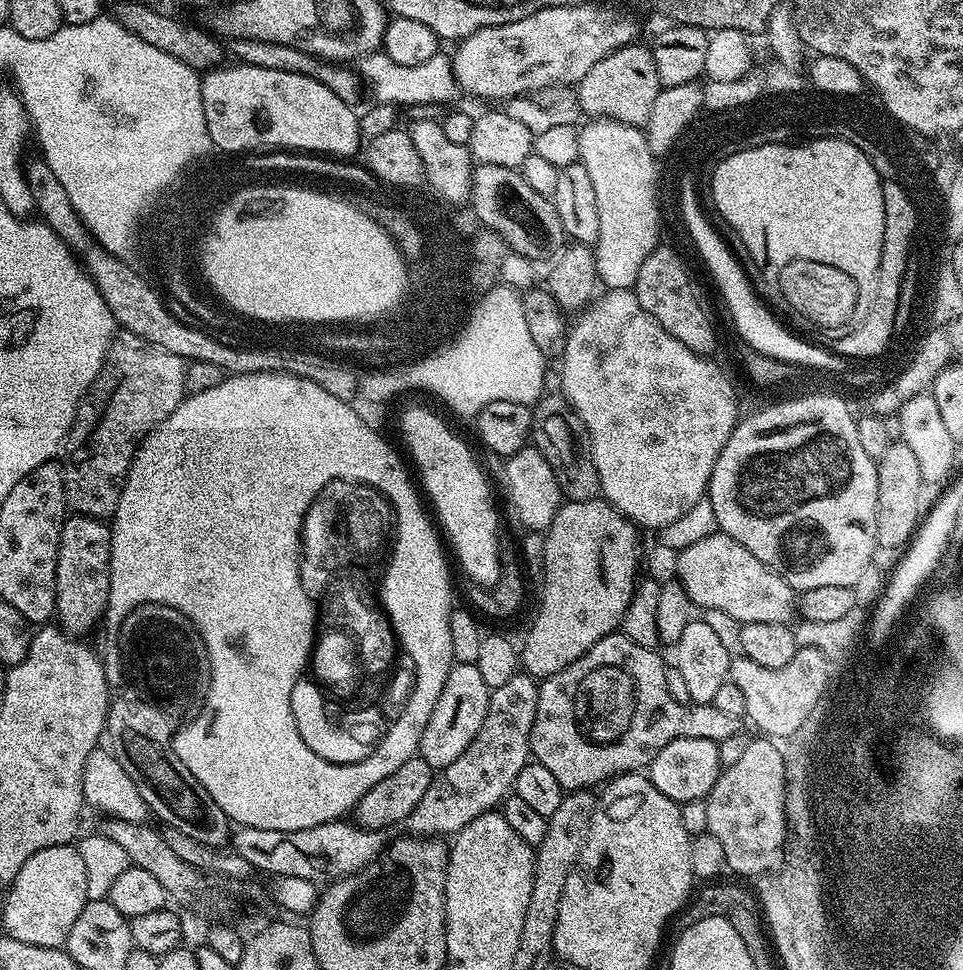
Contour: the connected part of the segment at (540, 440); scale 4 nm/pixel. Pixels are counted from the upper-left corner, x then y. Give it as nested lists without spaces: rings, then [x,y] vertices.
[[[563,395],[540,397],[534,408],[535,424],[530,437],[531,443],[550,462],[554,476],[560,487],[561,497],[569,500],[595,500],[601,495],[598,470],[592,457],[592,439],[580,417],[572,410]]]

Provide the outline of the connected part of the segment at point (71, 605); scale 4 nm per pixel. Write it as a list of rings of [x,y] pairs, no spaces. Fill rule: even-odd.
[[[75,514],[65,519],[58,542],[55,614],[63,631],[77,638],[84,638],[95,624],[97,627],[103,621],[110,594],[111,557],[112,529],[105,521]]]

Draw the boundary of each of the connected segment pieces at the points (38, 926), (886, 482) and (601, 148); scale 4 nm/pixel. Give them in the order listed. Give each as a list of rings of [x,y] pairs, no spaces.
[[[72,844],[46,846],[46,850],[30,854],[26,866],[18,870],[18,878],[14,878],[7,892],[3,931],[18,938],[18,942],[30,942],[43,948],[61,947],[68,939],[70,926],[74,926],[78,914],[82,914],[82,906],[89,901],[86,867],[79,847]]]
[[[903,438],[893,439],[890,450],[876,461],[878,470],[878,506],[876,522],[880,525],[880,541],[883,544],[906,549],[920,529],[926,511],[920,506],[922,489],[926,478],[922,478],[922,469],[910,446]]]
[[[592,118],[587,123],[585,128],[579,129],[579,163],[584,164],[589,171],[590,182],[594,185],[594,198],[598,198],[600,236],[594,245],[596,275],[605,289],[632,288],[638,278],[638,272],[642,270],[642,264],[654,250],[655,240],[659,238],[662,214],[660,214],[660,196],[656,193],[658,160],[650,150],[647,135],[637,125],[603,118]]]

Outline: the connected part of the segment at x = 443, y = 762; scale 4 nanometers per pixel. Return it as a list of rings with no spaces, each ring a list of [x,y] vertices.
[[[453,663],[450,674],[446,674],[446,686],[442,686],[442,695],[430,714],[430,722],[426,722],[426,730],[422,730],[422,742],[419,755],[433,768],[442,770],[450,766],[450,762],[458,757],[474,742],[478,730],[482,730],[482,722],[486,718],[490,689],[482,679],[476,664]]]

